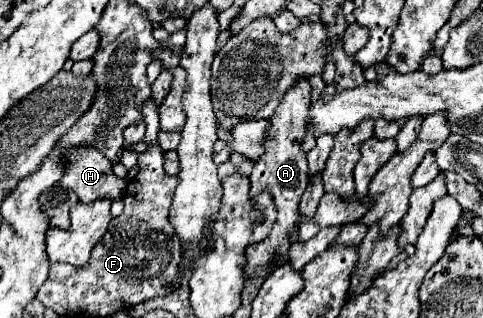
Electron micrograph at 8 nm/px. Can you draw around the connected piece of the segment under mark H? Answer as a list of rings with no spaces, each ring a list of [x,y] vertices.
[[[79,148],[77,152],[69,152],[69,160],[71,160],[71,164],[69,164],[65,176],[59,180],[59,184],[65,188],[71,188],[79,196],[79,202],[91,204],[93,200],[117,200],[123,196],[125,180],[115,176],[113,164],[105,156],[101,156],[101,152],[95,152],[89,148]]]

